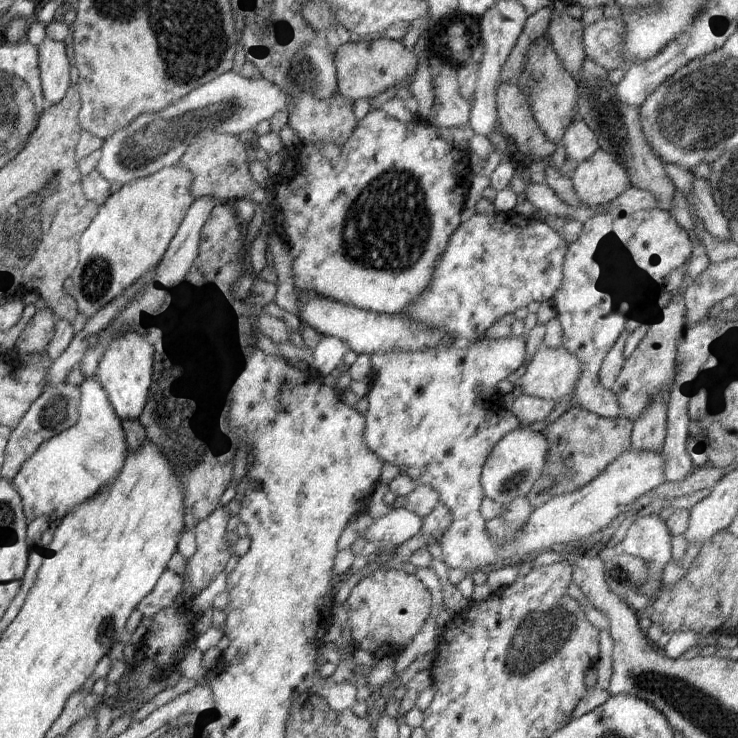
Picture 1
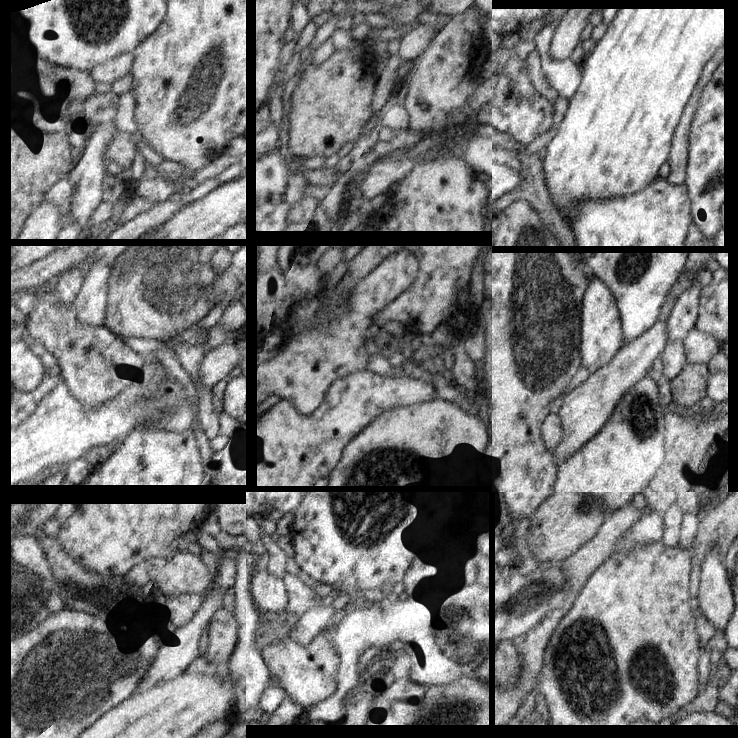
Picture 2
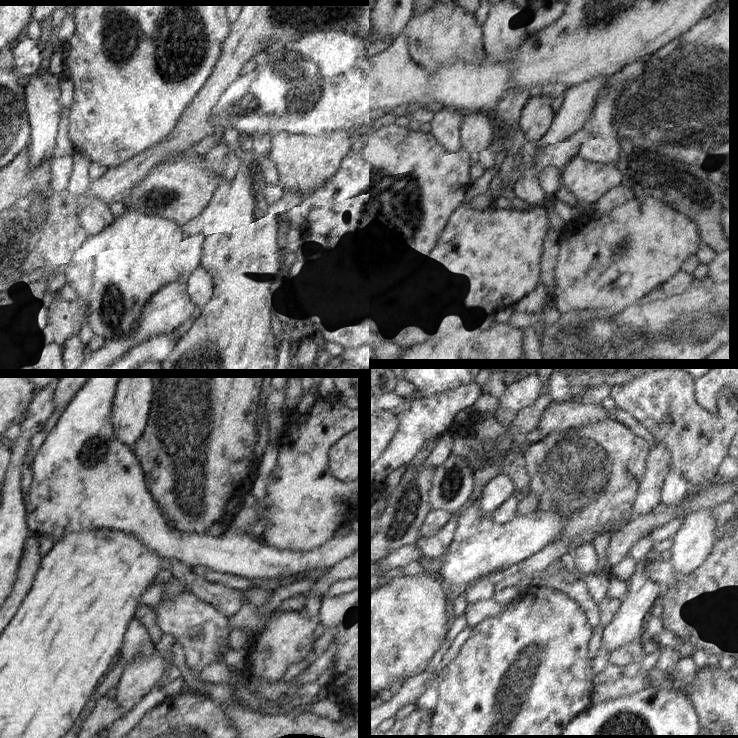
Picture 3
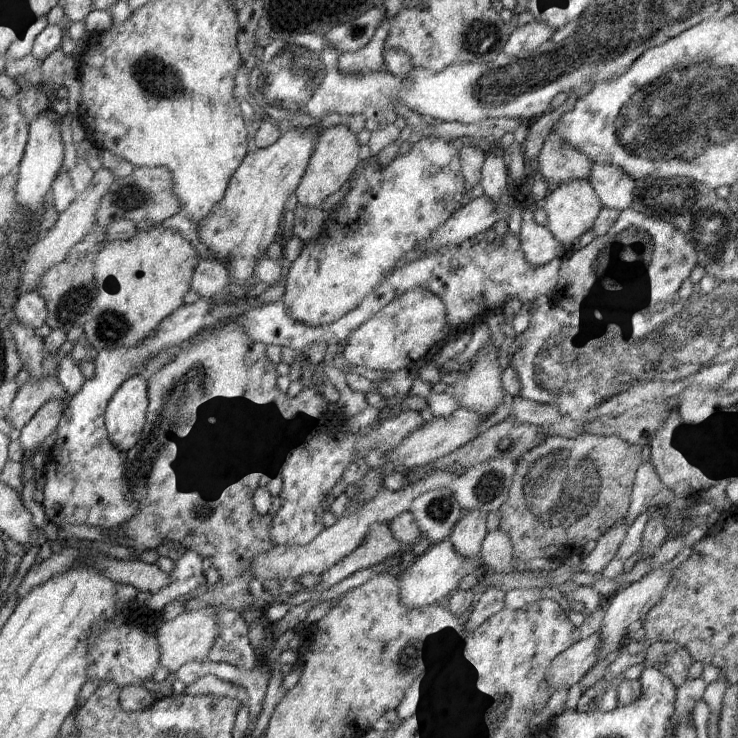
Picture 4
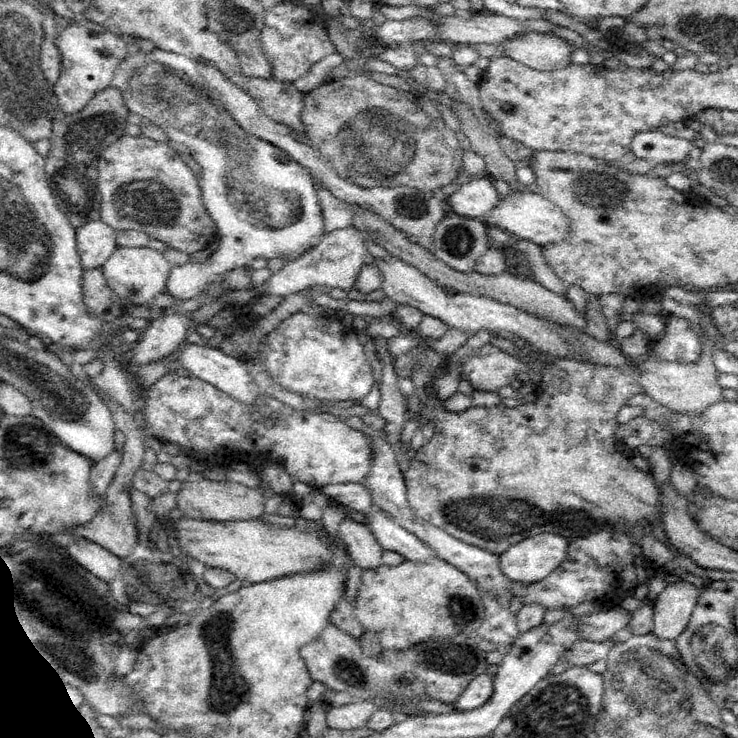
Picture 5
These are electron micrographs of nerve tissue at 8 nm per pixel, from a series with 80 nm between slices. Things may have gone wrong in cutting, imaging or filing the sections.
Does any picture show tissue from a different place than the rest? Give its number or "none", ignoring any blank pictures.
none

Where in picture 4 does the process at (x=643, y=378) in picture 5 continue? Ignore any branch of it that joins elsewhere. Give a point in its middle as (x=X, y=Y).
(x=189, y=638)

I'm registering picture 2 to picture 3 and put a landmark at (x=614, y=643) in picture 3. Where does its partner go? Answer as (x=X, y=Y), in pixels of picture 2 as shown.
(x=117, y=113)

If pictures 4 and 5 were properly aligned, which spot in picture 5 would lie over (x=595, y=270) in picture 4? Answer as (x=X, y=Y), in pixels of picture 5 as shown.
(x=171, y=221)

